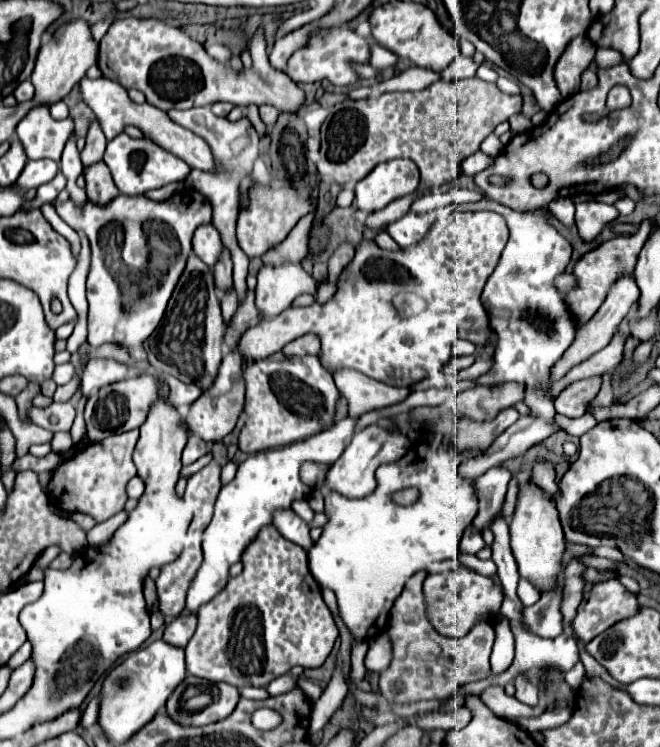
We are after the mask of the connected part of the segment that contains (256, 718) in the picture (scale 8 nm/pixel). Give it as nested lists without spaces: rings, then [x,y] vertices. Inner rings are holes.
[[[260,708],[254,712],[252,716],[252,724],[258,728],[258,730],[272,730],[280,724],[280,714],[276,714],[274,710],[268,710],[268,708]]]

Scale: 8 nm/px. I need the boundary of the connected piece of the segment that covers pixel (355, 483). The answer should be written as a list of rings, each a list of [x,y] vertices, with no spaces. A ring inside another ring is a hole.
[[[378,424],[366,426],[366,428],[362,428],[360,432],[354,434],[350,444],[342,452],[342,456],[332,464],[332,468],[326,476],[324,488],[326,490],[336,490],[336,492],[340,492],[348,498],[364,498],[364,496],[372,494],[374,488],[376,488],[376,478],[374,478],[376,468],[380,464],[400,460],[400,456],[406,454],[408,446],[410,446],[410,440],[402,432],[388,430],[384,426],[378,426]]]

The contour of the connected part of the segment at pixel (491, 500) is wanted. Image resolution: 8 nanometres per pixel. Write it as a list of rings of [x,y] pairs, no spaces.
[[[490,468],[476,480],[476,494],[480,498],[480,512],[474,518],[474,528],[490,528],[496,516],[502,516],[502,506],[506,500],[506,486],[512,474],[506,468]]]

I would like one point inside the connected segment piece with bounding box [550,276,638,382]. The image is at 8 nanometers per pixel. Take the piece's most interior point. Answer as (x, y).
(596, 334)

